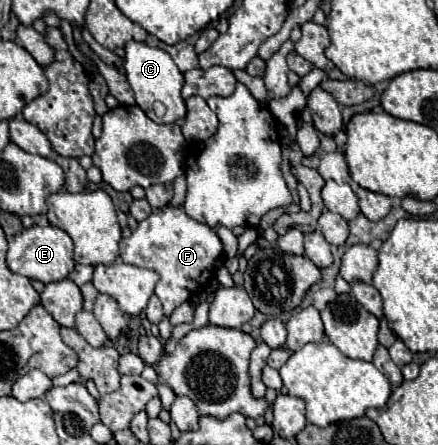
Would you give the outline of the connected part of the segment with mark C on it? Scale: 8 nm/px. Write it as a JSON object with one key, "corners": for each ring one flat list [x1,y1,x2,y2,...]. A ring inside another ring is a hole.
{"corners":[[128,41,124,49,124,73,128,77,128,83,130,83,132,91,134,91,136,105,152,121,160,121,160,123,182,121,186,117,186,105,184,105,182,95,180,95,180,89,184,85,184,75,180,73,180,69,172,61,172,57,166,51,162,51,160,47,148,47,146,43,138,43,138,41],[154,101,162,101,166,105,166,115,162,119,158,119,152,111]]}

